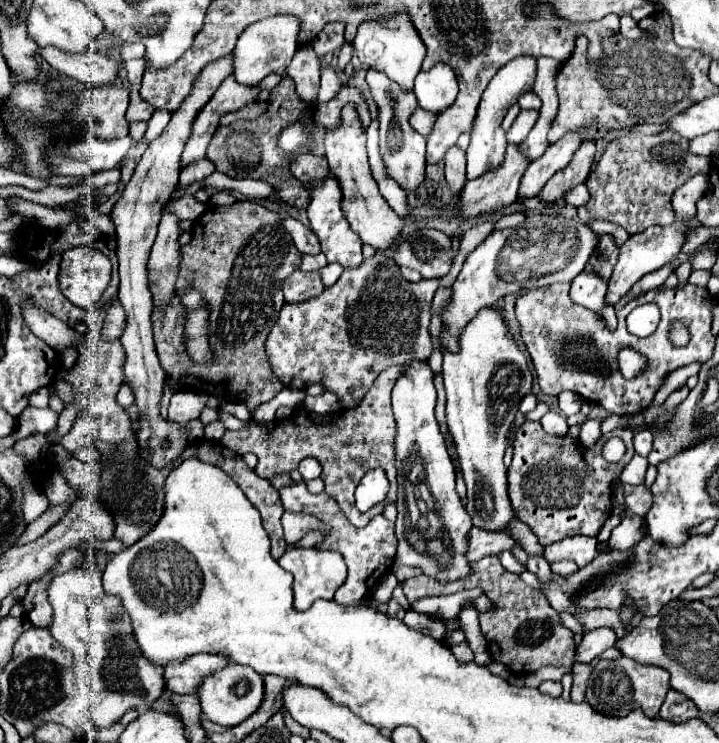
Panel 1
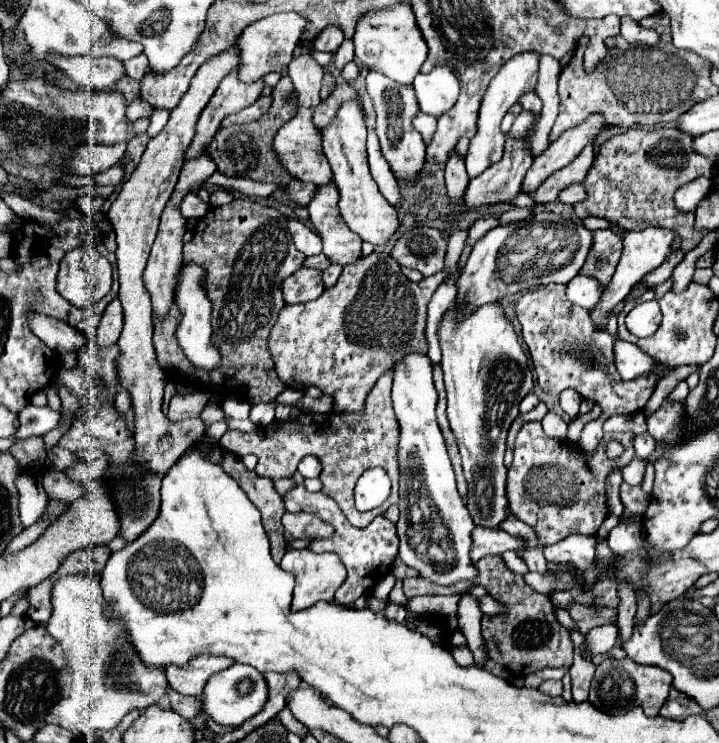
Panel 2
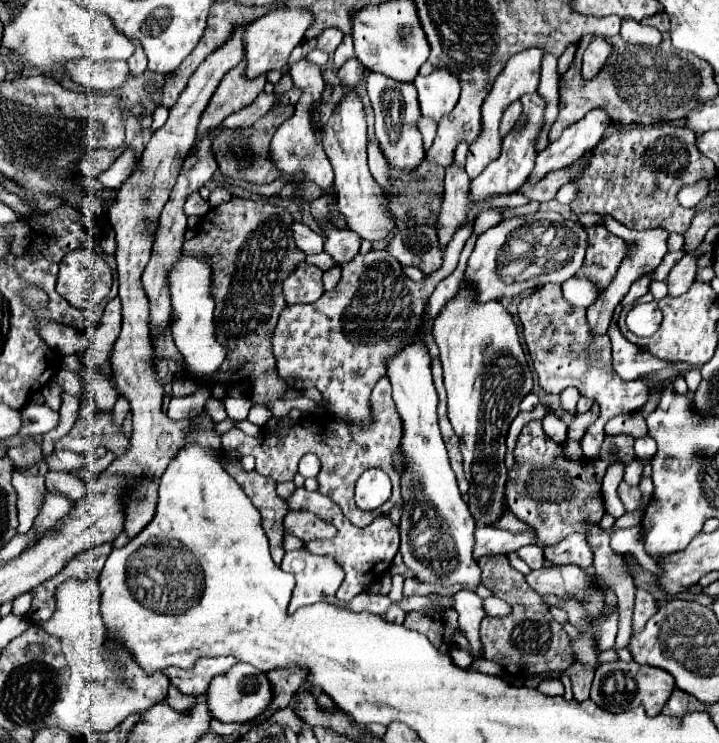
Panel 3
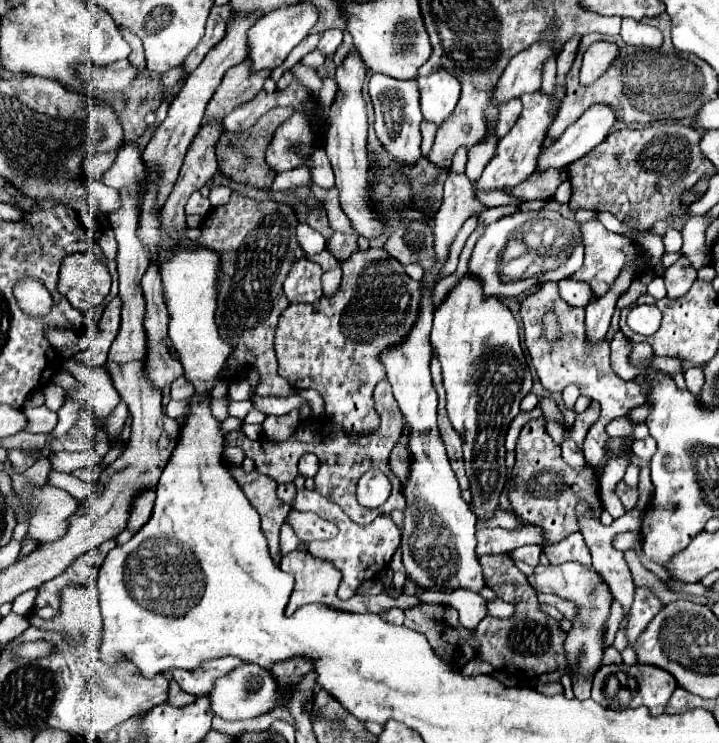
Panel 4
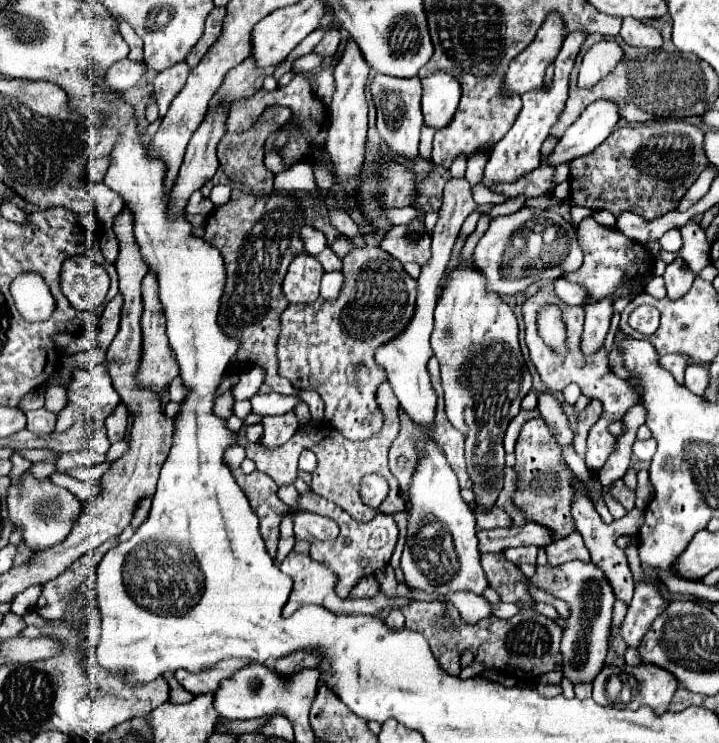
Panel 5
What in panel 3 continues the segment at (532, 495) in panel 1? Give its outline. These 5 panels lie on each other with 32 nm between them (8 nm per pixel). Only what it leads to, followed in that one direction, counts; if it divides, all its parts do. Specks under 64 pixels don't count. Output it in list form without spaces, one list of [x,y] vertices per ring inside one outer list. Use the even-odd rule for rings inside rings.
[[[542,420],[528,422],[516,442],[514,450],[514,460],[516,466],[508,474],[506,482],[506,500],[510,510],[516,514],[518,520],[530,524],[538,532],[538,544],[540,546],[550,546],[560,540],[564,540],[572,532],[584,532],[584,522],[600,522],[604,514],[604,504],[602,504],[602,476],[616,456],[624,464],[632,462],[634,458],[634,438],[632,436],[608,436],[606,446],[612,450],[612,446],[618,446],[618,452],[602,452],[600,460],[588,462],[582,460],[582,464],[568,462],[564,458],[562,446],[554,444],[552,438],[548,438],[542,430]]]

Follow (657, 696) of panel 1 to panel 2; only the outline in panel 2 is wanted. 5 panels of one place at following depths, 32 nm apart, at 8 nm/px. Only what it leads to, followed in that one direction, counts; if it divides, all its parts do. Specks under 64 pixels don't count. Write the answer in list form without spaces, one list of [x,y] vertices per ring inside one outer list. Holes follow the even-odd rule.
[[[604,660],[596,666],[596,674],[590,688],[590,702],[610,714],[628,712],[630,708],[642,706],[646,716],[656,716],[662,704],[668,700],[672,688],[672,676],[656,666],[640,666],[632,660]]]

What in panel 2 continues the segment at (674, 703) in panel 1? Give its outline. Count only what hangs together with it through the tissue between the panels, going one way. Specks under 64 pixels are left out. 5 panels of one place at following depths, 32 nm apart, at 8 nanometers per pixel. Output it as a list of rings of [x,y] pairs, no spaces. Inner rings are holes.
[[[672,688],[666,704],[662,706],[660,714],[668,716],[668,718],[676,718],[676,720],[684,720],[690,714],[696,714],[700,710],[700,704],[696,704],[696,700],[690,700],[690,696],[684,696],[682,692],[678,692],[676,688]]]

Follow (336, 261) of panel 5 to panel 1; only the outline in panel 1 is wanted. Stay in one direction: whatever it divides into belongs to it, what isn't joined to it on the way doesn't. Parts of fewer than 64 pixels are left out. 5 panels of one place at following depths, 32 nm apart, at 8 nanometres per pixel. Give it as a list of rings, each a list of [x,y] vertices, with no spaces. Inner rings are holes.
[[[316,254],[316,256],[304,256],[300,270],[320,270],[328,266],[328,260],[324,254]]]

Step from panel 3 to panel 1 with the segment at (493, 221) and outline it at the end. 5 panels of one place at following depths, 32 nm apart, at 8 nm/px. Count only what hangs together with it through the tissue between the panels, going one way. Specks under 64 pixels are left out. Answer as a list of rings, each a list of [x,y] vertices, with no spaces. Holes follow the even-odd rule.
[[[480,221],[475,227],[463,234],[460,252],[456,256],[449,274],[445,278],[442,278],[440,286],[448,286],[448,284],[454,283],[454,280],[456,280],[466,258],[474,248],[480,244],[480,242],[483,242],[486,239],[486,236],[488,236],[494,228],[495,223],[493,221]]]

